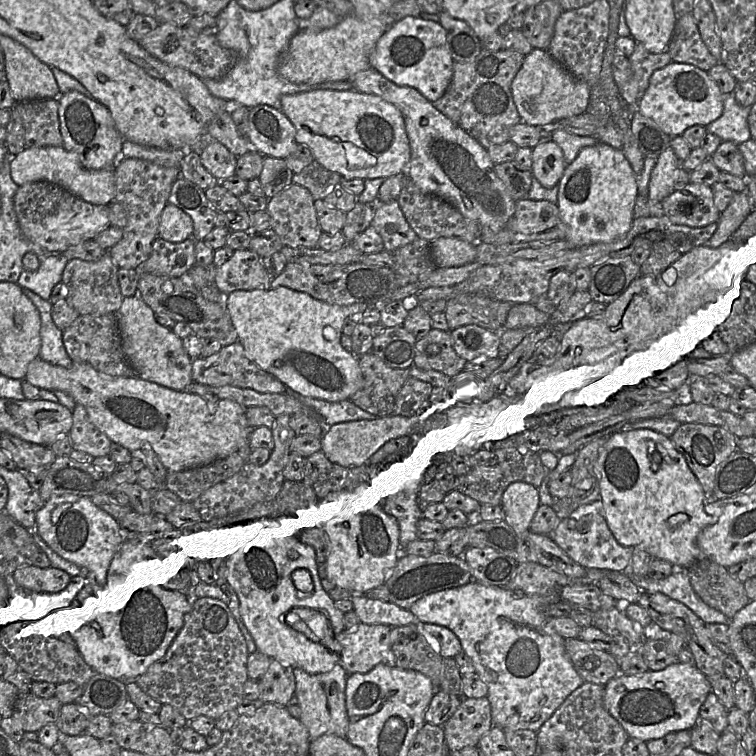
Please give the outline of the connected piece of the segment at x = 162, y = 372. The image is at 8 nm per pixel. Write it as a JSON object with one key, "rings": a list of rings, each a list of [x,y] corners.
{"rings":[[[138,296],[124,297],[115,313],[119,325],[123,353],[136,377],[166,388],[184,392],[193,383],[192,361],[183,347],[182,338],[155,319],[155,312]]]}

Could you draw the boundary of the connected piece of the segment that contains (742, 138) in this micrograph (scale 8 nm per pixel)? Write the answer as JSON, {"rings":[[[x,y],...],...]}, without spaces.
{"rings":[[[733,92],[723,94],[723,112],[719,118],[705,126],[707,132],[736,145],[748,141],[751,139],[748,124],[750,107],[740,105]]]}

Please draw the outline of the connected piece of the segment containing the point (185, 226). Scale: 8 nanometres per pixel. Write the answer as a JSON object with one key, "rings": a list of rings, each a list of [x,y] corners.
{"rings":[[[167,204],[163,209],[158,228],[162,239],[180,243],[192,237],[194,230],[192,218],[179,207]]]}

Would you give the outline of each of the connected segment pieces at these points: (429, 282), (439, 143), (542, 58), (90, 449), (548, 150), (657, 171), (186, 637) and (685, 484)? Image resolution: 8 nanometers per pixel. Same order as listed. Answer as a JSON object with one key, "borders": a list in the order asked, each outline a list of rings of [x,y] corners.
{"borders":[[[[472,262],[459,267],[437,267],[423,283],[401,287],[369,305],[329,304],[287,287],[234,291],[225,296],[224,303],[237,332],[237,342],[243,345],[249,360],[298,395],[341,402],[350,400],[363,385],[358,356],[346,351],[341,345],[346,322],[359,321],[366,310],[381,311],[387,304],[402,301],[418,290],[458,284],[483,265]]],[[[373,67],[358,72],[348,81],[352,83],[355,90],[379,96],[401,111],[411,149],[411,158],[404,175],[410,177],[422,192],[438,196],[451,203],[466,219],[477,222],[481,230],[488,230],[494,234],[506,226],[515,211],[515,201],[496,175],[494,163],[488,156],[487,150],[476,139],[437,110],[418,90],[396,85]]],[[[533,49],[525,55],[523,64],[511,84],[513,101],[521,122],[545,128],[587,110],[591,89],[587,83],[571,75],[545,49]]],[[[76,403],[71,412],[73,425],[68,435],[73,449],[93,457],[107,456],[112,441],[90,421],[85,407]]],[[[544,139],[532,149],[533,177],[546,188],[557,187],[567,163],[560,146],[551,139]]],[[[671,146],[656,158],[647,195],[653,203],[661,203],[674,191],[674,171],[679,166],[681,166],[681,161],[677,158]]],[[[206,584],[187,591],[190,610],[165,654],[138,677],[137,684],[161,704],[177,709],[188,721],[199,716],[218,719],[243,699],[249,655],[247,643],[229,608],[228,596]]],[[[647,428],[615,432],[600,449],[596,473],[607,525],[619,543],[643,549],[681,568],[689,568],[703,558],[697,539],[714,518],[705,512],[706,494],[670,437]]]]}

